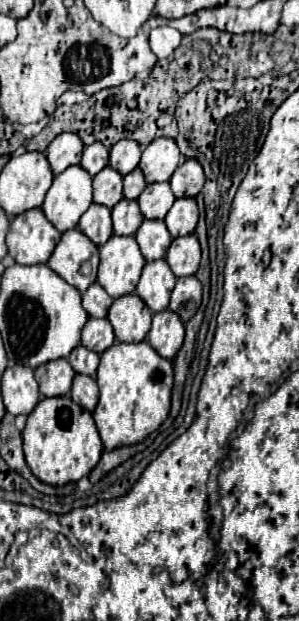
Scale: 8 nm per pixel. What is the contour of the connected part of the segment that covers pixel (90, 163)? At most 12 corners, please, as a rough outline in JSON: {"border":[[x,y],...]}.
{"border":[[101,143],[83,149],[81,167],[95,177],[109,163]]}

